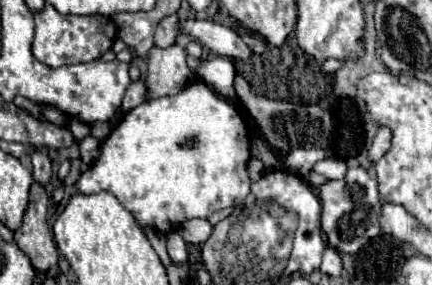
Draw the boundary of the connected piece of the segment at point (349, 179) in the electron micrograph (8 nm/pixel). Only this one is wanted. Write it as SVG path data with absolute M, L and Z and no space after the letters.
M363 167L349 169L345 179L327 181L321 187L321 205L321 227L327 233L329 245L341 253L357 253L363 245L367 245L367 241L383 233L379 225L379 209L383 199L379 197L377 181Z

